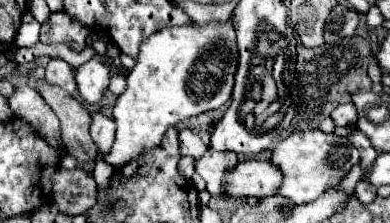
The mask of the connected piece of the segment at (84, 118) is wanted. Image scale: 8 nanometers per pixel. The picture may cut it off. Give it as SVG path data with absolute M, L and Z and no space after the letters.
M42 83L36 85L36 91L42 95L42 99L50 105L50 109L60 119L60 135L70 155L74 155L80 163L84 163L84 171L92 173L94 163L92 157L96 157L96 143L90 137L90 113L80 103L80 99L68 95L64 89Z

